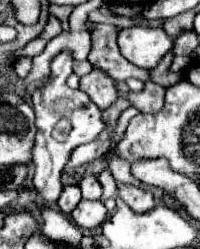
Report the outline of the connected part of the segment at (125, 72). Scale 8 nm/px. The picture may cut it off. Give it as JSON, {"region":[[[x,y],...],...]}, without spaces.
{"region":[[[99,23],[91,29],[93,47],[89,53],[89,63],[93,67],[105,69],[117,81],[125,81],[127,77],[135,77],[145,83],[149,79],[151,71],[139,69],[139,67],[131,65],[129,61],[123,61],[123,55],[119,53],[117,41],[115,41],[117,33],[119,33],[119,29],[115,25],[101,25]]]}

